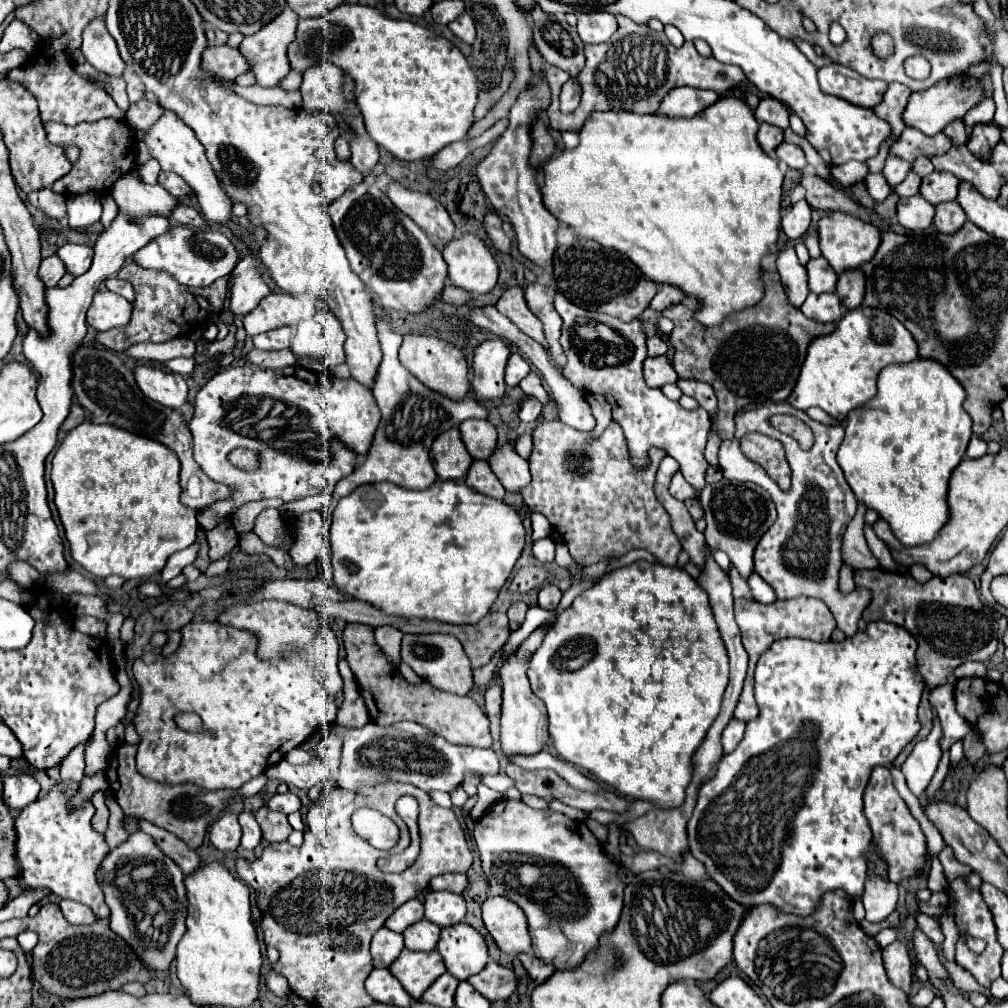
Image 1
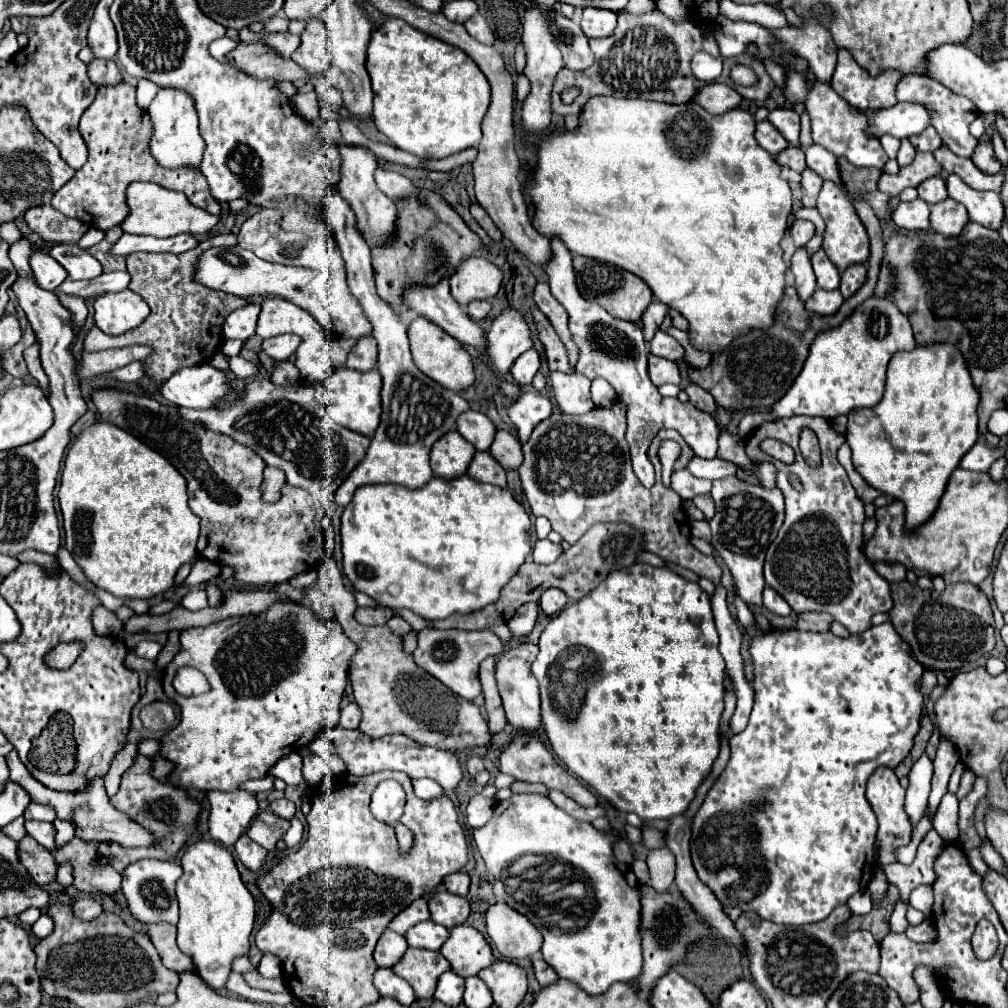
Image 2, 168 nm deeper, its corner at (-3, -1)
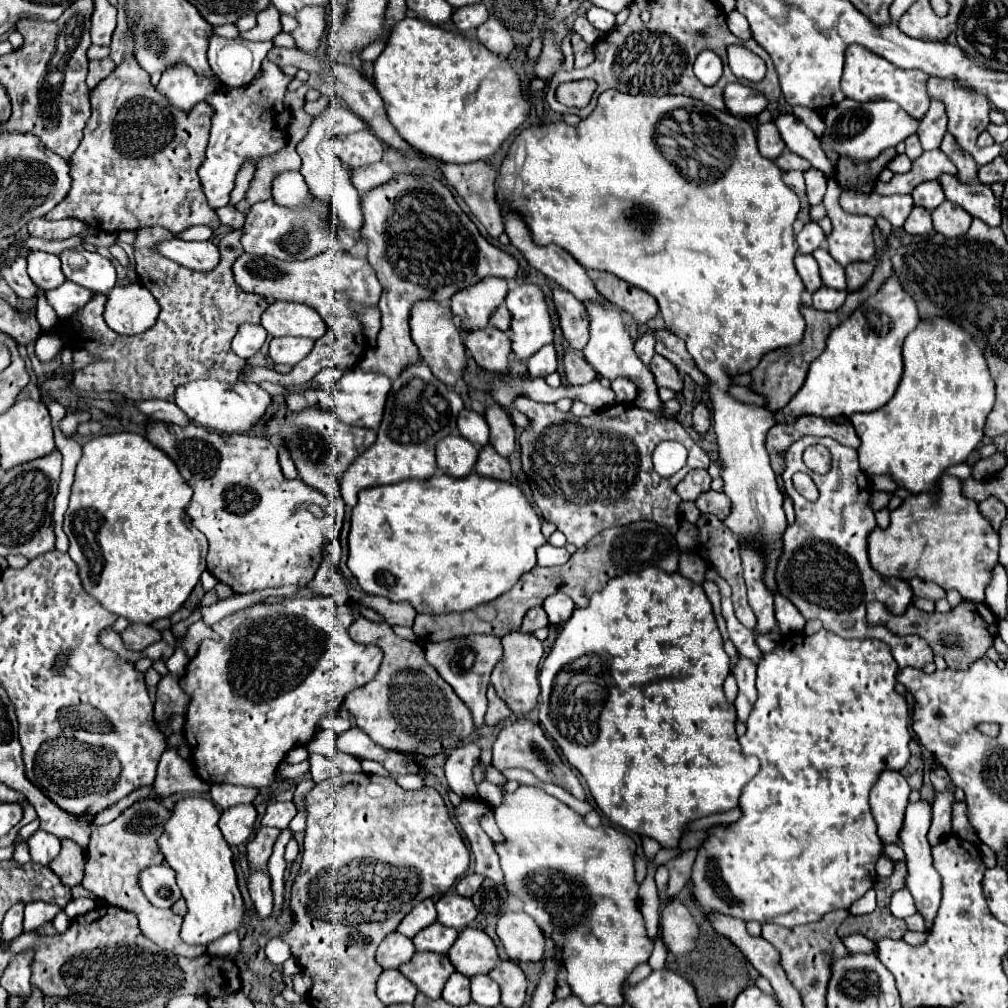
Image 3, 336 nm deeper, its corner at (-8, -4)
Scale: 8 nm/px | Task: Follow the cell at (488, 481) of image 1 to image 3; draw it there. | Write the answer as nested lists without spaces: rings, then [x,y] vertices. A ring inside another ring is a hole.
[[[486,444],[480,450],[474,472],[480,474],[480,476],[496,478],[496,480],[510,480],[510,464],[508,464],[508,460],[504,456],[500,456],[490,444]]]

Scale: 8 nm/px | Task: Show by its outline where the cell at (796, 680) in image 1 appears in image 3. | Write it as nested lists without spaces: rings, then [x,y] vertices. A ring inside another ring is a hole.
[[[820,630],[814,636],[806,634],[792,634],[782,640],[782,644],[772,650],[770,654],[764,654],[764,660],[758,664],[758,678],[756,678],[756,690],[758,700],[752,706],[752,712],[748,716],[748,730],[744,736],[740,736],[740,746],[744,754],[754,754],[760,758],[760,772],[746,784],[742,790],[740,806],[744,810],[744,816],[730,828],[712,828],[710,838],[698,848],[698,856],[692,870],[692,896],[700,904],[700,912],[704,916],[716,912],[724,916],[738,918],[742,922],[756,920],[760,924],[774,922],[780,926],[798,926],[820,920],[826,912],[844,908],[848,910],[860,896],[864,896],[876,882],[876,860],[882,852],[882,842],[876,834],[876,822],[872,818],[870,806],[868,806],[868,792],[878,780],[880,772],[884,770],[902,770],[910,760],[910,710],[904,700],[904,696],[894,692],[896,684],[896,670],[898,664],[890,654],[890,648],[880,640],[844,640],[832,632]]]

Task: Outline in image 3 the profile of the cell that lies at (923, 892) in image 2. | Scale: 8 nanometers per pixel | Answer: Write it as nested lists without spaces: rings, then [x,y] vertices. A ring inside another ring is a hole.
[[[918,800],[916,804],[910,804],[906,808],[906,818],[900,830],[900,844],[904,848],[906,854],[906,866],[908,866],[908,876],[906,876],[906,888],[910,890],[918,912],[922,914],[928,930],[934,924],[938,906],[940,906],[940,896],[942,896],[942,880],[940,874],[936,872],[936,868],[932,866],[932,852],[930,852],[930,844],[926,840],[926,832],[930,828],[930,820],[932,820],[932,808],[928,806],[928,802]]]

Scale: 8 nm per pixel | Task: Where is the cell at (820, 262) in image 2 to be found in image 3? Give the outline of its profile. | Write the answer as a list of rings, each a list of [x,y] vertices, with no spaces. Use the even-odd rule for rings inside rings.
[[[818,248],[816,252],[812,252],[812,256],[816,258],[818,266],[820,266],[820,276],[822,282],[830,288],[836,290],[846,290],[846,276],[844,276],[844,268],[828,254],[828,250]]]

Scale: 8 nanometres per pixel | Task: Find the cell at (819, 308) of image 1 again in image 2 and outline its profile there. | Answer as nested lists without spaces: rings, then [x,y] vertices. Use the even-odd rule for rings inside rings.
[[[817,289],[813,293],[813,297],[805,301],[805,309],[811,313],[819,313],[819,315],[835,315],[839,311],[841,303],[843,303],[843,297],[837,289],[835,291]]]

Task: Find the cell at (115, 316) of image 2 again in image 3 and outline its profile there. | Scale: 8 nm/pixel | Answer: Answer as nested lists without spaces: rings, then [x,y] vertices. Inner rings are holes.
[[[138,282],[114,286],[104,310],[106,324],[118,334],[142,334],[160,314],[156,298]]]

